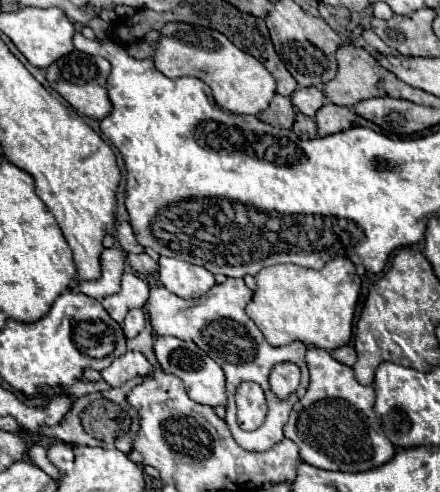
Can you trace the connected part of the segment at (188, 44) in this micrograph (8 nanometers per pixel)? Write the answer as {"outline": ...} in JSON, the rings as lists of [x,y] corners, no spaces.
{"outline":[[[168,23],[160,33],[162,37],[154,51],[156,69],[170,79],[184,75],[202,79],[206,85],[210,85],[214,101],[220,107],[232,113],[258,115],[270,105],[270,99],[276,95],[276,81],[268,69],[250,53],[240,51],[222,33],[214,29],[192,27],[186,23]]]}

